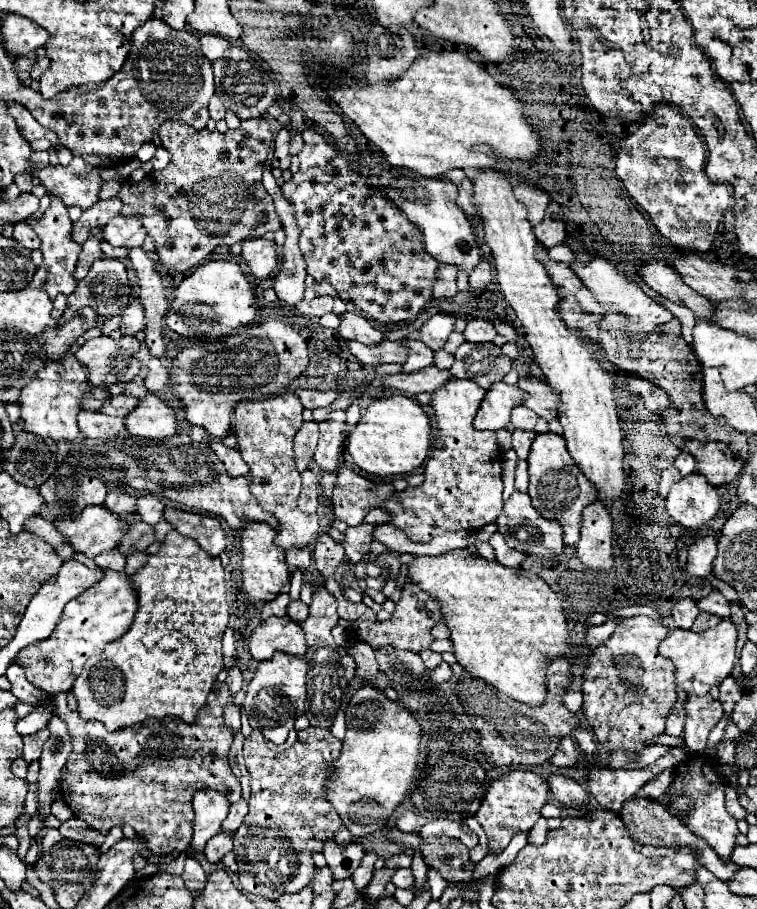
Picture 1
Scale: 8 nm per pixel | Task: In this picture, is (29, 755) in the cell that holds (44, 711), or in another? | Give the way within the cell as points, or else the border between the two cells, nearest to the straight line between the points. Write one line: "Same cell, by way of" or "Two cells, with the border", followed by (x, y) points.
Two cells, with the border (23, 737), (26, 737), (30, 734), (36, 734), (36, 732), (39, 732), (40, 730), (42, 730), (42, 728), (47, 727)

